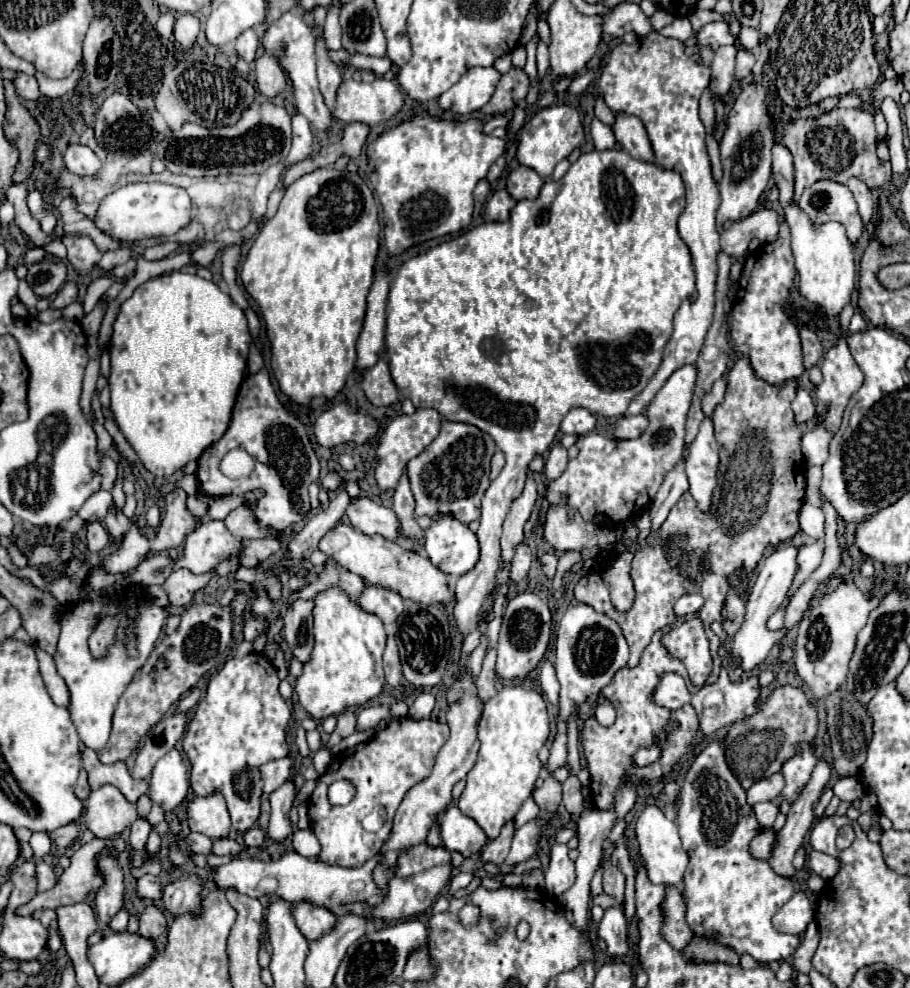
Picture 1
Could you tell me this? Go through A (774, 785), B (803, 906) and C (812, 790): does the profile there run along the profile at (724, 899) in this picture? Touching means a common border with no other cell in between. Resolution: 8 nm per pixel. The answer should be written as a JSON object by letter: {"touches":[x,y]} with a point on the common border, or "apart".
{"A":{"touches":[746,800]},"B":{"touches":[778,910]},"C":{"touches":[777,872]}}

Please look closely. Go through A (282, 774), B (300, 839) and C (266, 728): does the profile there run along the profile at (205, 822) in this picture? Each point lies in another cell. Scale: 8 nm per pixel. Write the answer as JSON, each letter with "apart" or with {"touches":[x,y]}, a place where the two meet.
{"A":"apart","B":"apart","C":{"touches":[225,804]}}

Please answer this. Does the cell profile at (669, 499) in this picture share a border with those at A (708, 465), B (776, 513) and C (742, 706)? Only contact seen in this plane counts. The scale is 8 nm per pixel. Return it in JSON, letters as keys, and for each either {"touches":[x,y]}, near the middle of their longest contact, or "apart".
{"A":{"touches":[686,476]},"B":{"touches":[671,509]},"C":"apart"}

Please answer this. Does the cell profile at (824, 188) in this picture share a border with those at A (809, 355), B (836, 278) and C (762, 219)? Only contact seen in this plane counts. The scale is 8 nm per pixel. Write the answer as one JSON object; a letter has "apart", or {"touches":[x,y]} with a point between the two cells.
{"A":"apart","B":{"touches":[825,222]},"C":"apart"}

